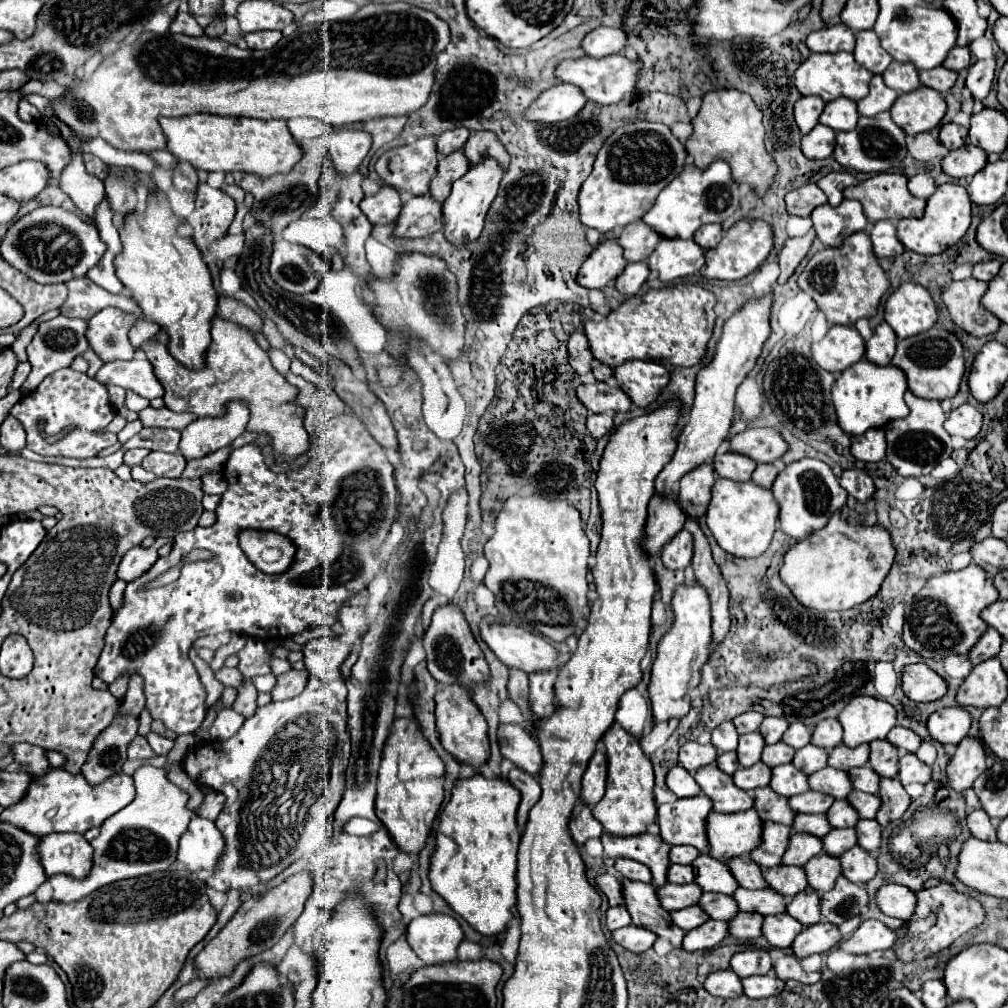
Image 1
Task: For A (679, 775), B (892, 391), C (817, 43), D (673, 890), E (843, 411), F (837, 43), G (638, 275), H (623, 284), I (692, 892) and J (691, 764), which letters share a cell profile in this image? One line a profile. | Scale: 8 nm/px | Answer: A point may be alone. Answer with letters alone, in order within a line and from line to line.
A
B E
C F
D I
G H
J

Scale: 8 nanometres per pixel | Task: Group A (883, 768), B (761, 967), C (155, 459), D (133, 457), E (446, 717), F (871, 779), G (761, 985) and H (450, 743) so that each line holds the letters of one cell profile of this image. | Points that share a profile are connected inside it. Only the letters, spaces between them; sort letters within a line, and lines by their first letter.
A
B
C
D
E H
F
G

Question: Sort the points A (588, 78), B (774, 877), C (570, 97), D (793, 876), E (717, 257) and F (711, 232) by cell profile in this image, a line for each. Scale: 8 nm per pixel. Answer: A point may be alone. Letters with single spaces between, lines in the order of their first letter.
A
B D
C
E
F

